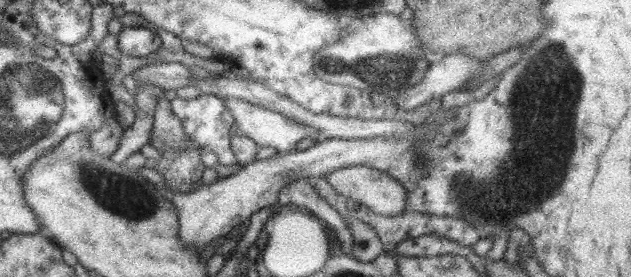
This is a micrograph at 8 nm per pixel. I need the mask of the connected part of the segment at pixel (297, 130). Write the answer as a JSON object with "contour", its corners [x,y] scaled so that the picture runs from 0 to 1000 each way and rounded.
{"contour":[[[345,347],[345,354],[349,354],[349,361],[358,375],[358,390],[365,397],[372,437],[371,455],[376,458],[377,477],[387,484],[410,531],[433,531],[439,552],[453,552],[455,545],[464,545],[477,502],[488,498],[498,509],[498,516],[510,505],[501,462],[479,455],[479,448],[452,426],[437,401],[390,372],[390,365],[384,365],[384,357],[349,347]]]}

